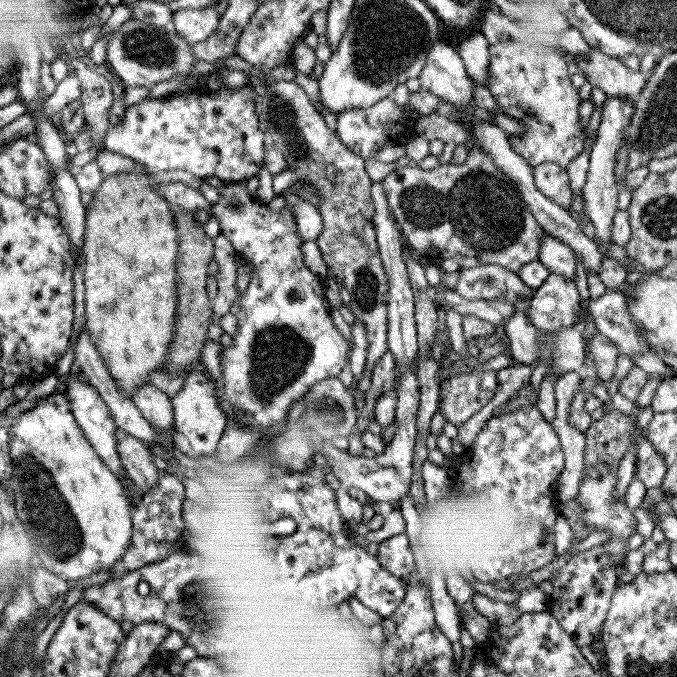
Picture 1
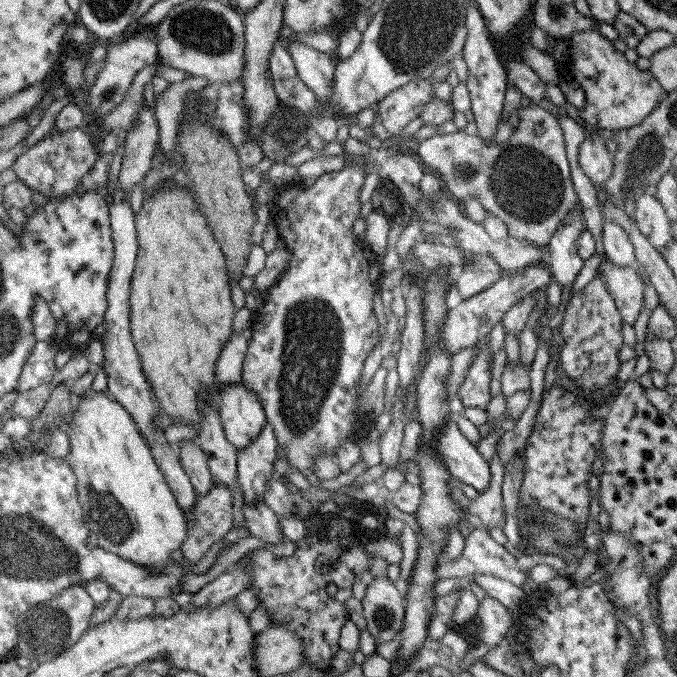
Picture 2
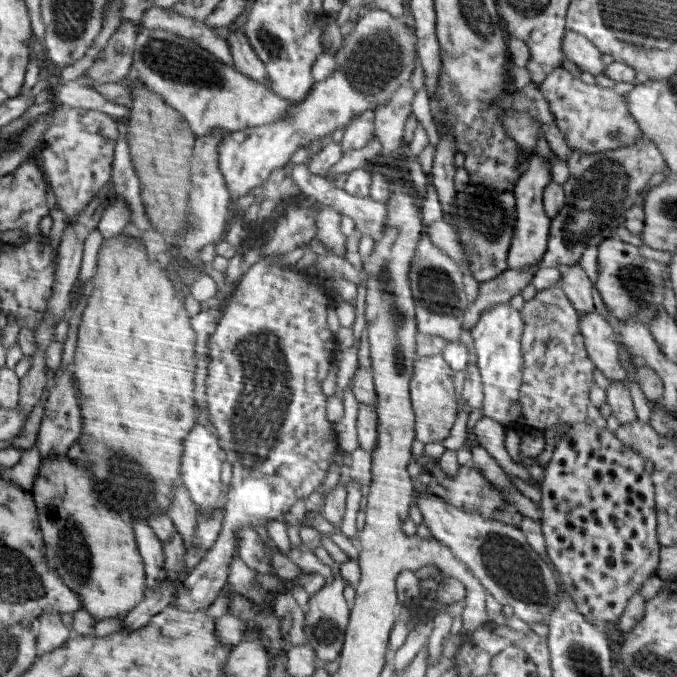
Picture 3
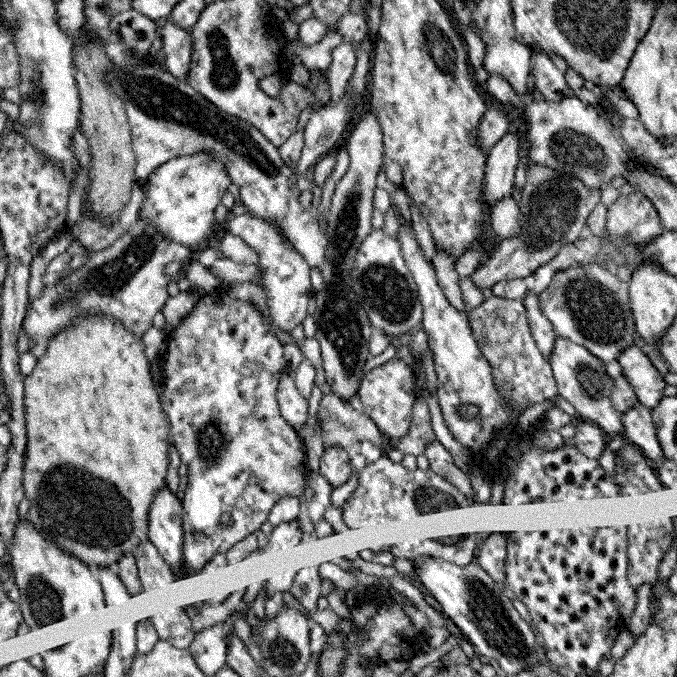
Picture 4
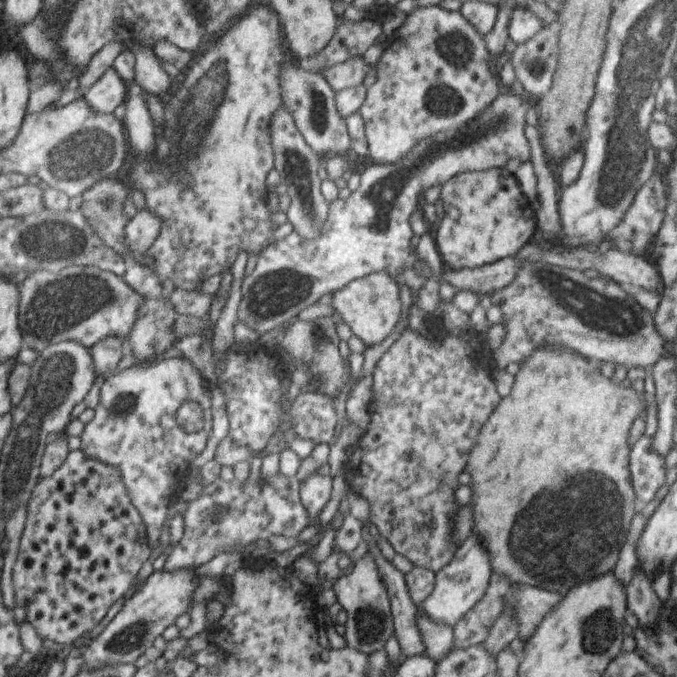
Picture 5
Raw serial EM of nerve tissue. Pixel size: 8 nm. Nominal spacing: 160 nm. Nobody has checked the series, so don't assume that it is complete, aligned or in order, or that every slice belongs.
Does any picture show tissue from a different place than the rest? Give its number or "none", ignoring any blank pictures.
none

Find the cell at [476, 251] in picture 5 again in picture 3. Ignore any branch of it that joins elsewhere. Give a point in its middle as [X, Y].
[378, 57]

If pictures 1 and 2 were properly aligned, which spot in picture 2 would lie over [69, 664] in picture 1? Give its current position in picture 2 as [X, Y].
[119, 642]

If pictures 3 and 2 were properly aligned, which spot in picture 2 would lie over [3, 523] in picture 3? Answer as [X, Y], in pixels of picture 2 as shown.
[50, 502]

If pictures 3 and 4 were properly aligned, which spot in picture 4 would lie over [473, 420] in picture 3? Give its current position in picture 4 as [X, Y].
[428, 428]

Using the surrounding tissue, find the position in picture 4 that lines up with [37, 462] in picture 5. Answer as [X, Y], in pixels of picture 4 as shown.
[615, 466]

